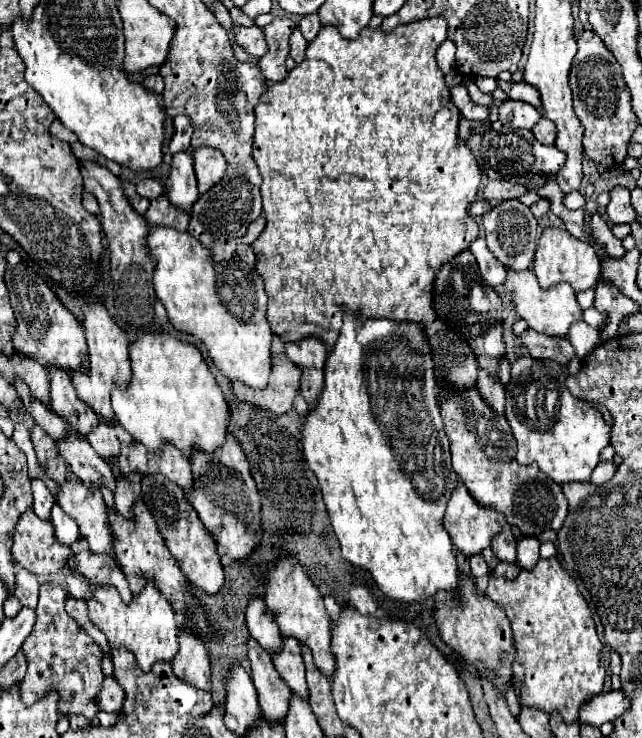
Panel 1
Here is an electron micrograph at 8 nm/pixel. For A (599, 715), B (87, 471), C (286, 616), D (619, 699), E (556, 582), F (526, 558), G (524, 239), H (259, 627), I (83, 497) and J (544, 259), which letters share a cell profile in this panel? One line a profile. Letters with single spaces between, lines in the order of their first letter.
A D
B
C
E
F
G
H
I
J

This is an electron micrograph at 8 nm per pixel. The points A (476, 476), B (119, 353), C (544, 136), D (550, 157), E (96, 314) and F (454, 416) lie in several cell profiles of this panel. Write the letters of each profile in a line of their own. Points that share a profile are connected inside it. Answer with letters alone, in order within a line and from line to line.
A F
B E
C
D

